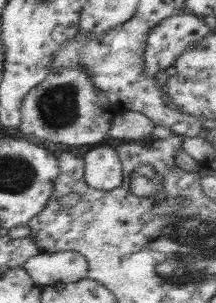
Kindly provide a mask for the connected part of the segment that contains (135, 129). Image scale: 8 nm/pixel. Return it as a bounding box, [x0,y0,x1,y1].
[108,111,154,142]

